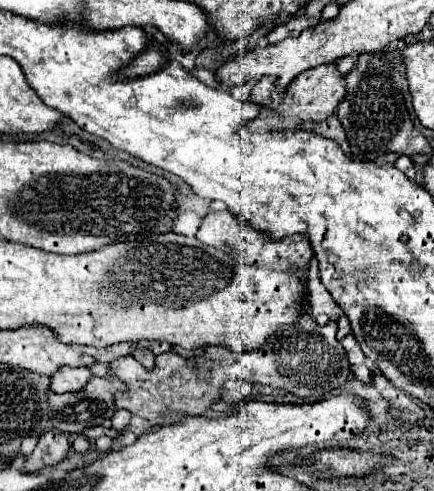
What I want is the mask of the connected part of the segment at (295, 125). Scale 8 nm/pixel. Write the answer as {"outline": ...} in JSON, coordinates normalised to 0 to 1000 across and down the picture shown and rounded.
{"outline":[[[774,130],[760,134],[733,134],[724,143],[705,143],[696,147],[673,175],[664,175],[664,183],[654,191],[641,191],[634,171],[636,159],[629,155],[606,155],[576,189],[576,208],[588,208],[604,220],[599,236],[585,240],[585,248],[576,248],[576,257],[567,257],[567,269],[576,265],[594,265],[594,269],[613,269],[613,265],[641,265],[641,269],[659,269],[659,265],[696,265],[705,248],[747,248],[751,240],[760,240],[783,204],[797,191],[793,179],[793,163],[788,151],[779,147]]]}

